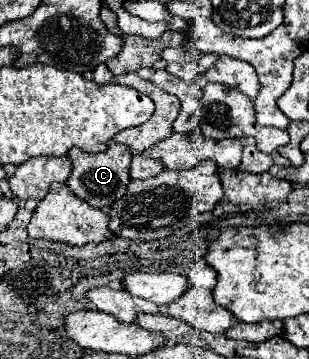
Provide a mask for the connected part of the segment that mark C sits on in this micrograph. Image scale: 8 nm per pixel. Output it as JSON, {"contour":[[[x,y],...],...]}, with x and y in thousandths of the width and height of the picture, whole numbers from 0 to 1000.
{"contour":[[[359,390],[353,412],[327,429],[288,429],[262,412],[230,412],[223,440],[236,451],[236,479],[210,507],[249,552],[307,574],[307,579],[353,579],[372,557],[385,557],[411,535],[417,513],[417,462],[424,462],[424,418],[405,401],[379,401]]]}

